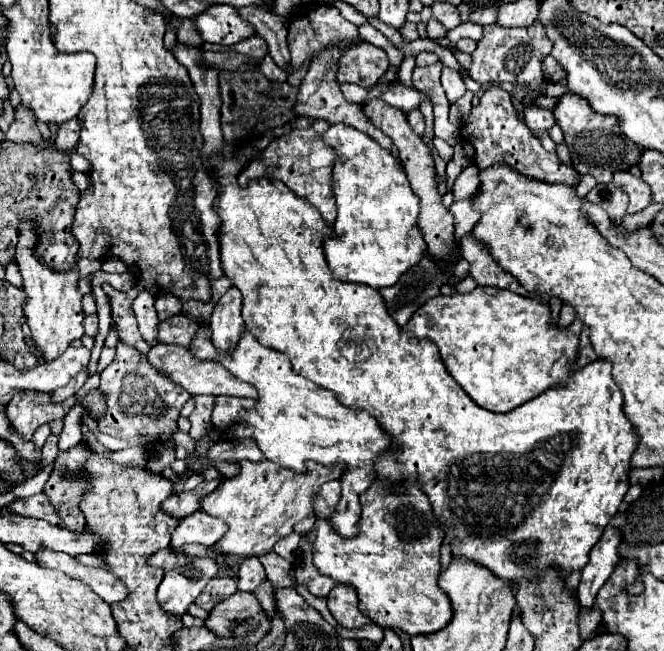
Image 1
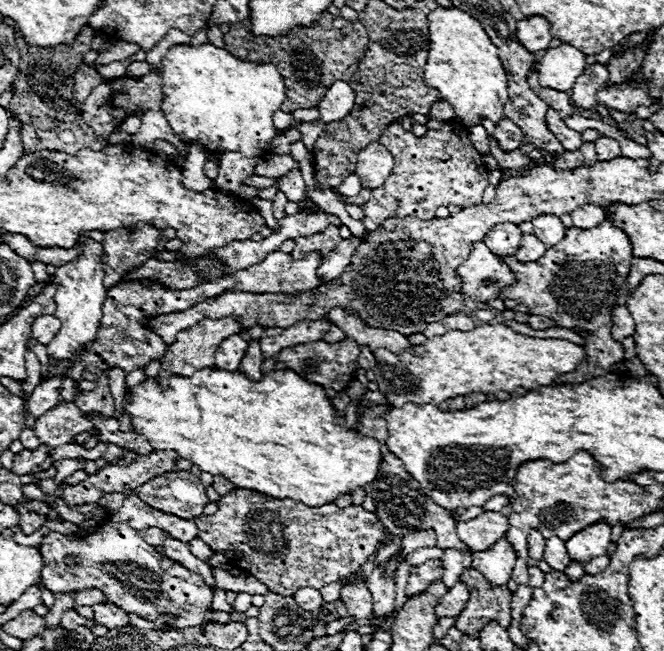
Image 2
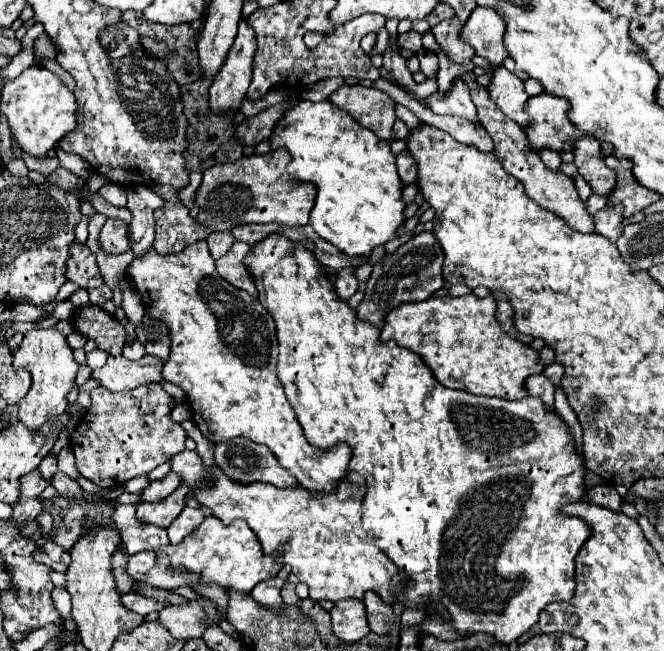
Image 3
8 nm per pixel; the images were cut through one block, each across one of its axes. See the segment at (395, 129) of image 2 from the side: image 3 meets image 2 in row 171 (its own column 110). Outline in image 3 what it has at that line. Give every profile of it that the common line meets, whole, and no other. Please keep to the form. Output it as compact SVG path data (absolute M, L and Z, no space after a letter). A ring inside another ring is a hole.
M142 384L136 390L128 392L108 392L106 388L94 388L90 390L92 404L84 418L78 422L78 426L70 434L70 446L76 456L76 466L80 474L88 480L92 480L100 488L110 488L110 482L114 484L124 484L130 478L136 476L146 476L152 472L156 466L164 464L174 456L176 452L184 450L184 442L188 438L186 430L170 418L170 410L174 408L172 398L162 390L160 384Z

